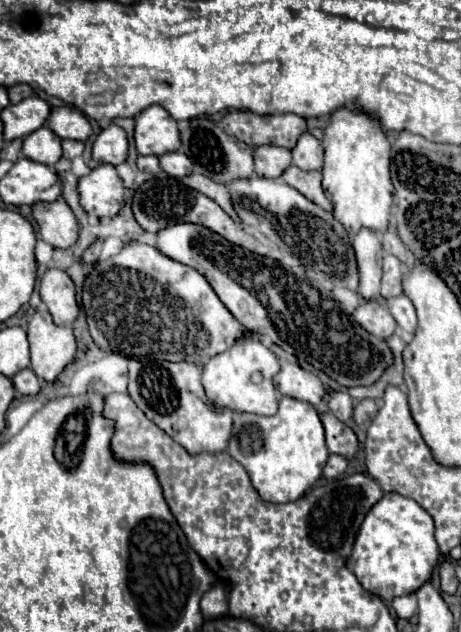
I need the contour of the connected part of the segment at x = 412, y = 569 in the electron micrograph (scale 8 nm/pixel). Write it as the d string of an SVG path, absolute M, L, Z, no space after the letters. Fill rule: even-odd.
M390 492L384 494L364 518L360 536L356 536L356 544L348 560L348 568L368 592L380 596L384 602L392 602L392 598L412 594L426 584L432 578L438 562L440 550L434 540L432 516L412 498Z

